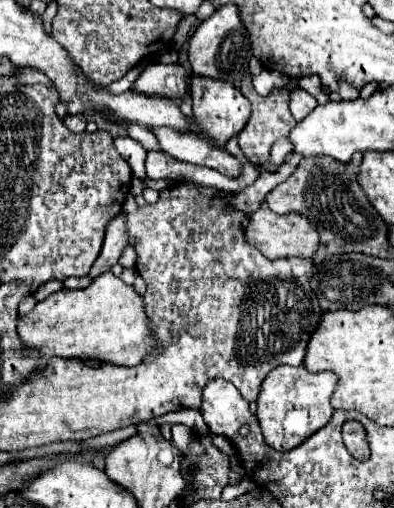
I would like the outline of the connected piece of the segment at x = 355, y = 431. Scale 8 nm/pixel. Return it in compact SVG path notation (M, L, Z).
M347 421L343 425L343 441L355 459L365 461L369 457L369 449L365 445L365 429L361 429L357 421Z

